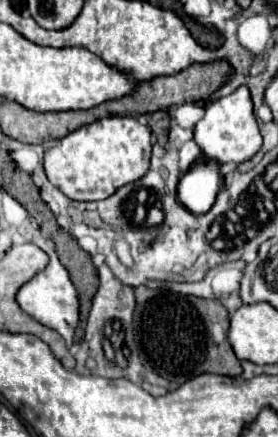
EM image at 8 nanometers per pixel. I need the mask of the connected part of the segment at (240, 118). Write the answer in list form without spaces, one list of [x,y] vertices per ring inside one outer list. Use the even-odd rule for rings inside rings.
[[[239,86],[233,94],[207,104],[205,116],[197,122],[193,134],[205,158],[213,158],[219,164],[249,160],[261,148],[261,134],[259,134],[259,126],[255,120],[249,88]]]

